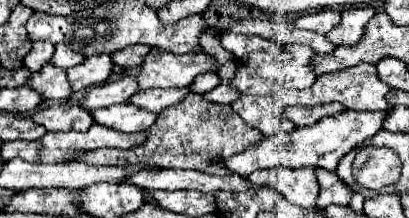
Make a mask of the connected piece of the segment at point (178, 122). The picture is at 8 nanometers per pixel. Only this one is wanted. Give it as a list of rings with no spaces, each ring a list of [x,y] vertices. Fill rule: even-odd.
[[[191,93],[191,97],[187,97],[187,101],[179,105],[171,105],[171,109],[163,109],[163,113],[159,113],[157,123],[145,133],[147,133],[147,141],[143,145],[131,147],[129,151],[97,149],[93,153],[79,153],[75,159],[91,165],[131,167],[143,163],[163,169],[175,167],[175,169],[197,169],[209,175],[231,175],[229,169],[223,169],[223,165],[215,161],[215,157],[231,157],[265,139],[257,129],[251,129],[231,109],[231,105],[215,105],[197,93]]]

